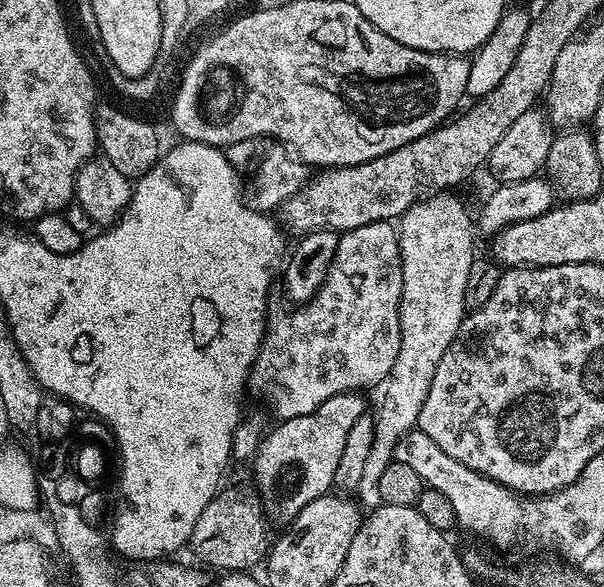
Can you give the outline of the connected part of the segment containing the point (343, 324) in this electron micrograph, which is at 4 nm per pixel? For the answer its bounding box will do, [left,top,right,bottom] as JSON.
[254,221,403,421]

